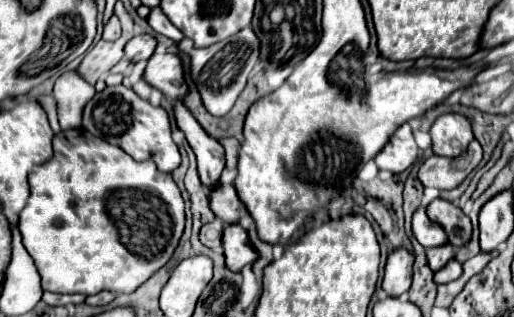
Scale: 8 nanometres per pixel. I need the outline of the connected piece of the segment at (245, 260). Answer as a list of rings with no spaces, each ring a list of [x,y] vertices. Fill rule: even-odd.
[[[239,224],[223,230],[223,248],[227,268],[233,272],[241,272],[243,266],[253,266],[259,260],[259,254],[251,246],[247,232]]]

